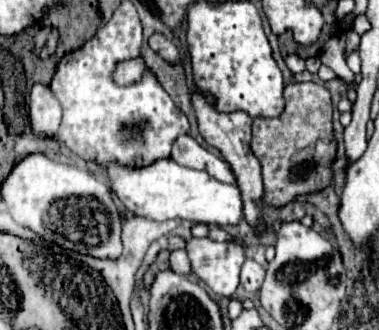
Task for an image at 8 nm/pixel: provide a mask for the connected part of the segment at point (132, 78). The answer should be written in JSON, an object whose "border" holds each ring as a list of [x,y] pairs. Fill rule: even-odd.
{"border":[[[136,58],[136,60],[132,60],[132,62],[122,62],[122,64],[118,66],[114,78],[116,78],[116,82],[120,82],[120,84],[132,84],[132,82],[136,82],[136,80],[140,78],[140,74],[144,72],[144,68],[146,68],[146,64],[144,64],[142,58]]]}

